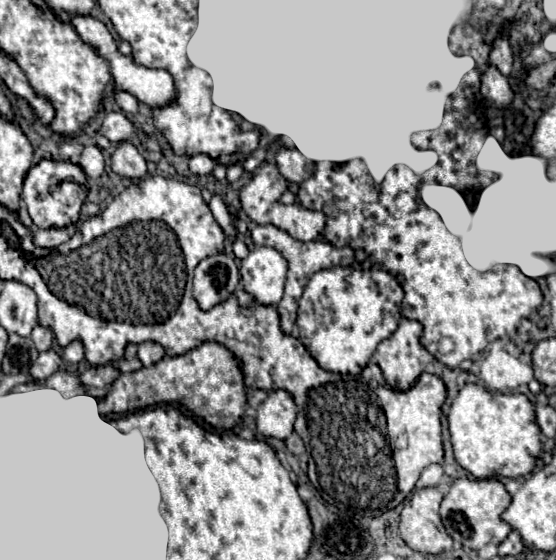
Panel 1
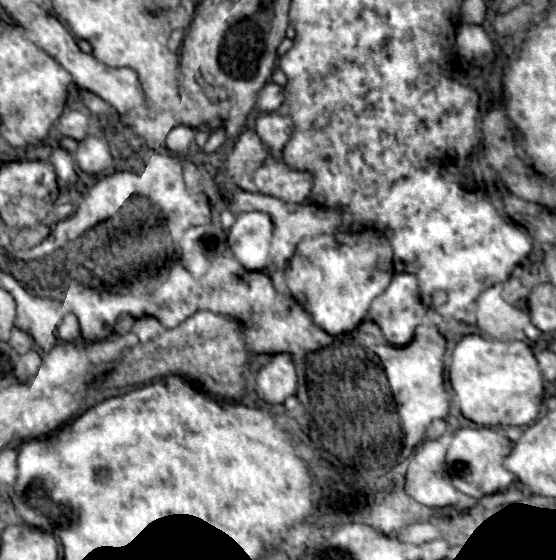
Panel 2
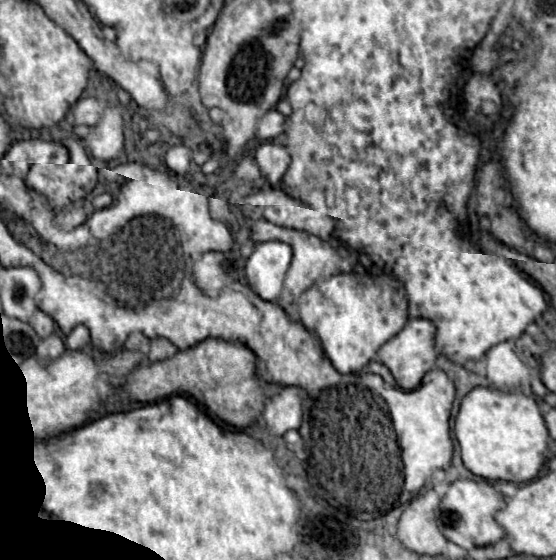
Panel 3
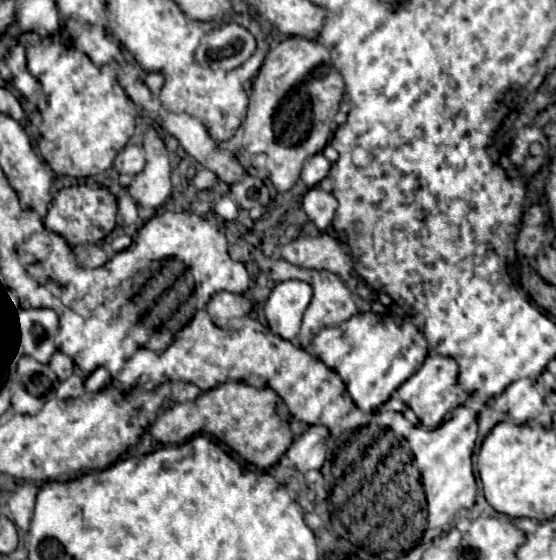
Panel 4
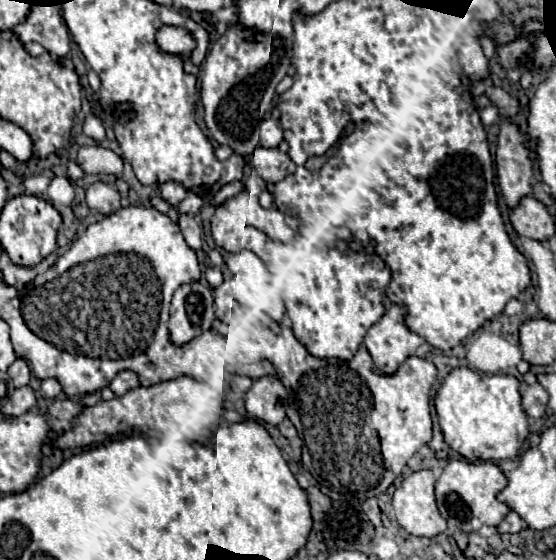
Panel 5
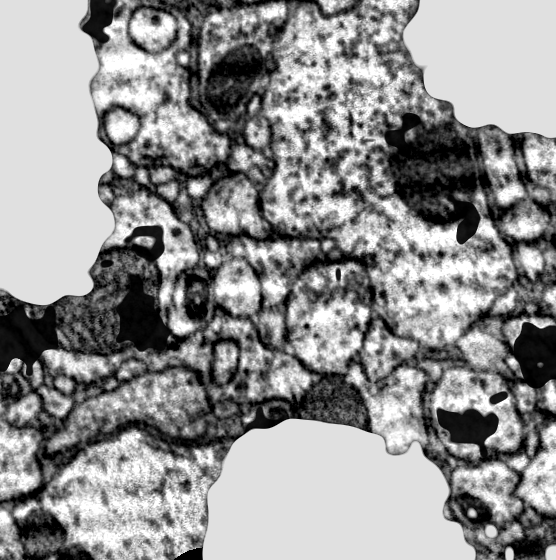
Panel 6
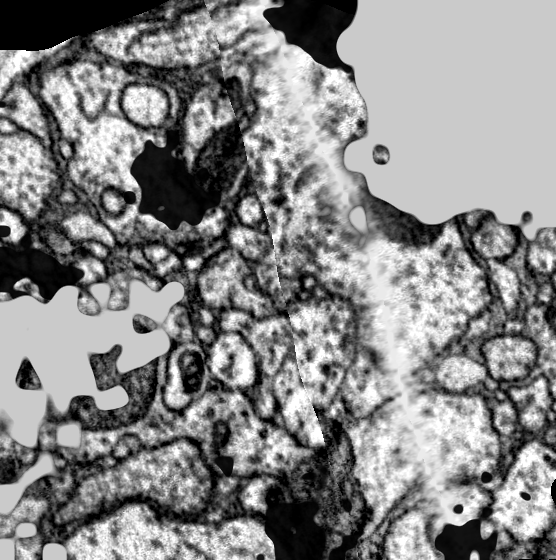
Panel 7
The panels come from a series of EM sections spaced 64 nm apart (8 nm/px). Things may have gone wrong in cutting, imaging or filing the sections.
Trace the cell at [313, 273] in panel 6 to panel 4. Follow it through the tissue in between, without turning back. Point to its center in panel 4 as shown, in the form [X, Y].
[375, 355]

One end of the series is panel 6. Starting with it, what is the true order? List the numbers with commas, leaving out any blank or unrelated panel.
6, 7, 5, 1, 2, 3, 4

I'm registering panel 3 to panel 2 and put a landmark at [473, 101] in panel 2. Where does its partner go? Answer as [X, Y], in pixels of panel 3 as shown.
[475, 149]

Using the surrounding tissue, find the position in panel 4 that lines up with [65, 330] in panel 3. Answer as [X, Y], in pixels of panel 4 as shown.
[86, 372]

